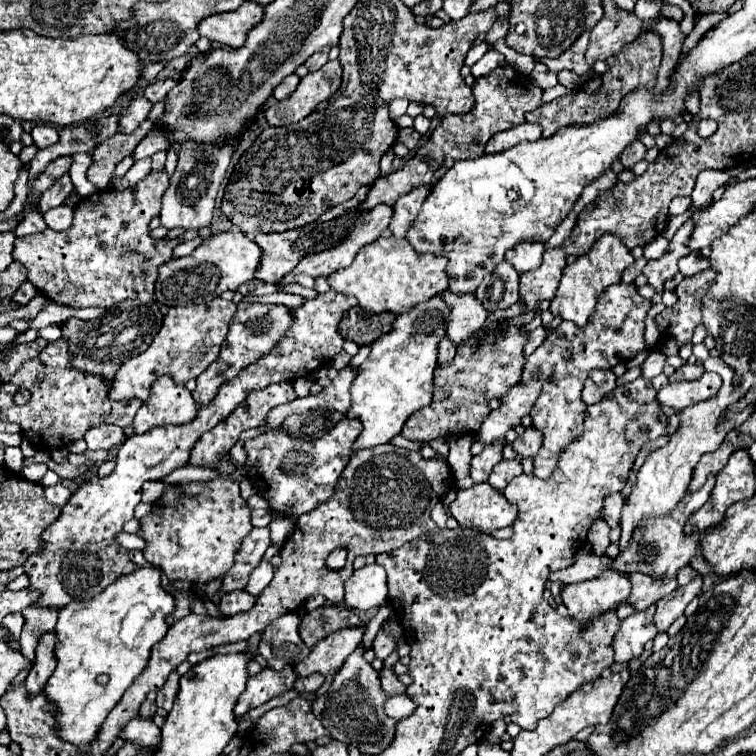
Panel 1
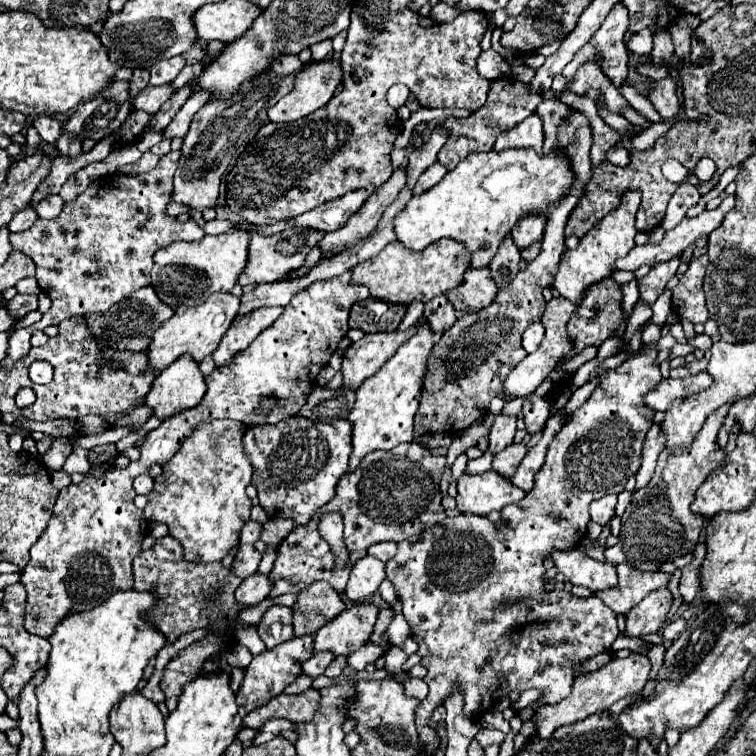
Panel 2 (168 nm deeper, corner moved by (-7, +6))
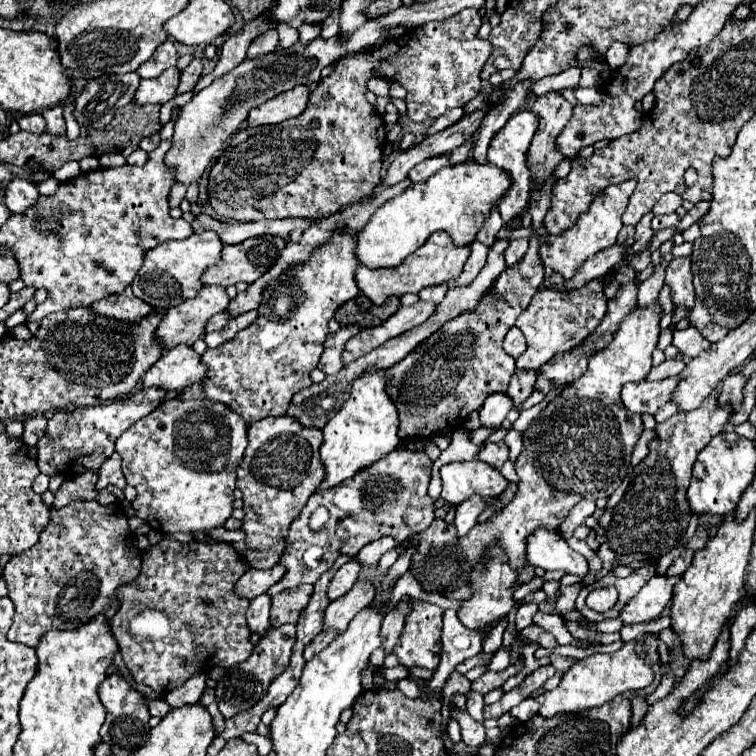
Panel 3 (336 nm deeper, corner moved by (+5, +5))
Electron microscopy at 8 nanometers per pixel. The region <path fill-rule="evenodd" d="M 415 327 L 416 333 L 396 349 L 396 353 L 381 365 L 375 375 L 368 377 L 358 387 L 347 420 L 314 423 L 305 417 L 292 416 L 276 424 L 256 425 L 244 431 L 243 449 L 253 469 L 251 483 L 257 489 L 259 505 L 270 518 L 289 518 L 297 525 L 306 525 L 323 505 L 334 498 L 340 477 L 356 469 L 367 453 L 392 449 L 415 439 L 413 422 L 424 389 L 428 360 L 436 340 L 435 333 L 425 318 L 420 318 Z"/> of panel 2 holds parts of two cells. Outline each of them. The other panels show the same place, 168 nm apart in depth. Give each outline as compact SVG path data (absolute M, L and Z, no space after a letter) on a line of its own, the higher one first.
M425 318L417 321L416 333L396 349L392 357L381 365L381 369L368 377L355 392L355 402L347 420L352 423L352 445L348 472L358 467L367 453L381 449L392 449L415 439L413 422L424 389L428 360L435 345L436 336Z
M292 416L276 424L256 425L244 431L243 449L253 469L251 483L257 489L259 505L270 518L289 518L297 525L306 525L323 505L334 498L338 480L348 472L353 449L352 429L348 420L314 423L305 417Z

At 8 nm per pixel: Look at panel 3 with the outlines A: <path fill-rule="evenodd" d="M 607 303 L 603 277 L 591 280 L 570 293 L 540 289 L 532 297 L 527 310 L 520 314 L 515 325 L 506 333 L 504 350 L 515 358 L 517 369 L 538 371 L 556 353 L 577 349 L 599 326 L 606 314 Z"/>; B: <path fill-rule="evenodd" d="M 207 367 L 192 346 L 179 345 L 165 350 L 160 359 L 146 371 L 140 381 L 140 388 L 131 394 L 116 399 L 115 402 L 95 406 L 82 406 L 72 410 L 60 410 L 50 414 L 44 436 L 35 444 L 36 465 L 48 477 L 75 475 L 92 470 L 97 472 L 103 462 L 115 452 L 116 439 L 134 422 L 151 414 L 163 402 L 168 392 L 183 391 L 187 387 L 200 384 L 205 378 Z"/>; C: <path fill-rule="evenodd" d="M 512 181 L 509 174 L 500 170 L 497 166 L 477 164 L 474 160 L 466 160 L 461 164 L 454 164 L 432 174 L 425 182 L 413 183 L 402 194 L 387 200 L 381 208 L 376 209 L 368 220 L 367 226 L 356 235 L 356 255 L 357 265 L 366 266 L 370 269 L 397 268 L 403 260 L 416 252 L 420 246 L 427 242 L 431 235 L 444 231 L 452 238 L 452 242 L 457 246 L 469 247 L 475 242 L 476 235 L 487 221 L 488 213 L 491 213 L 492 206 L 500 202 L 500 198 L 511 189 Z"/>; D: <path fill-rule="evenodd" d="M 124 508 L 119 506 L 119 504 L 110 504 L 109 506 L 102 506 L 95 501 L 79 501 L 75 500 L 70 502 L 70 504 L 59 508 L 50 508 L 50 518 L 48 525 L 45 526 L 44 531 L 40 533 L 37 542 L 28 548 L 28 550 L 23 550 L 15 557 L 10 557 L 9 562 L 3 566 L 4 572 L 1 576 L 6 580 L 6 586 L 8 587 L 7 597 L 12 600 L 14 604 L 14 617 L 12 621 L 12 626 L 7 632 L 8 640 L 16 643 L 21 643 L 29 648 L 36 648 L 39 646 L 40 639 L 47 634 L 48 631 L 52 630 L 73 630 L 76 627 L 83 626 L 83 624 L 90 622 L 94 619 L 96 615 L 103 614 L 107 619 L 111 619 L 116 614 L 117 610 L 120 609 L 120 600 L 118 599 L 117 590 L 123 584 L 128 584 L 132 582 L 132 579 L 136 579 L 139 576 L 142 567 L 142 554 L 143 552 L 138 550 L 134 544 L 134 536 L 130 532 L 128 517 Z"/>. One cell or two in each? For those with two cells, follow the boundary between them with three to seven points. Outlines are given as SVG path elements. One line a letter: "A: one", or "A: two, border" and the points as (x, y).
A: two, border (515, 325), (526, 343), (524, 351), (515, 359)
B: two, border (141, 387), (146, 388), (155, 385), (167, 390)
C: one
D: one

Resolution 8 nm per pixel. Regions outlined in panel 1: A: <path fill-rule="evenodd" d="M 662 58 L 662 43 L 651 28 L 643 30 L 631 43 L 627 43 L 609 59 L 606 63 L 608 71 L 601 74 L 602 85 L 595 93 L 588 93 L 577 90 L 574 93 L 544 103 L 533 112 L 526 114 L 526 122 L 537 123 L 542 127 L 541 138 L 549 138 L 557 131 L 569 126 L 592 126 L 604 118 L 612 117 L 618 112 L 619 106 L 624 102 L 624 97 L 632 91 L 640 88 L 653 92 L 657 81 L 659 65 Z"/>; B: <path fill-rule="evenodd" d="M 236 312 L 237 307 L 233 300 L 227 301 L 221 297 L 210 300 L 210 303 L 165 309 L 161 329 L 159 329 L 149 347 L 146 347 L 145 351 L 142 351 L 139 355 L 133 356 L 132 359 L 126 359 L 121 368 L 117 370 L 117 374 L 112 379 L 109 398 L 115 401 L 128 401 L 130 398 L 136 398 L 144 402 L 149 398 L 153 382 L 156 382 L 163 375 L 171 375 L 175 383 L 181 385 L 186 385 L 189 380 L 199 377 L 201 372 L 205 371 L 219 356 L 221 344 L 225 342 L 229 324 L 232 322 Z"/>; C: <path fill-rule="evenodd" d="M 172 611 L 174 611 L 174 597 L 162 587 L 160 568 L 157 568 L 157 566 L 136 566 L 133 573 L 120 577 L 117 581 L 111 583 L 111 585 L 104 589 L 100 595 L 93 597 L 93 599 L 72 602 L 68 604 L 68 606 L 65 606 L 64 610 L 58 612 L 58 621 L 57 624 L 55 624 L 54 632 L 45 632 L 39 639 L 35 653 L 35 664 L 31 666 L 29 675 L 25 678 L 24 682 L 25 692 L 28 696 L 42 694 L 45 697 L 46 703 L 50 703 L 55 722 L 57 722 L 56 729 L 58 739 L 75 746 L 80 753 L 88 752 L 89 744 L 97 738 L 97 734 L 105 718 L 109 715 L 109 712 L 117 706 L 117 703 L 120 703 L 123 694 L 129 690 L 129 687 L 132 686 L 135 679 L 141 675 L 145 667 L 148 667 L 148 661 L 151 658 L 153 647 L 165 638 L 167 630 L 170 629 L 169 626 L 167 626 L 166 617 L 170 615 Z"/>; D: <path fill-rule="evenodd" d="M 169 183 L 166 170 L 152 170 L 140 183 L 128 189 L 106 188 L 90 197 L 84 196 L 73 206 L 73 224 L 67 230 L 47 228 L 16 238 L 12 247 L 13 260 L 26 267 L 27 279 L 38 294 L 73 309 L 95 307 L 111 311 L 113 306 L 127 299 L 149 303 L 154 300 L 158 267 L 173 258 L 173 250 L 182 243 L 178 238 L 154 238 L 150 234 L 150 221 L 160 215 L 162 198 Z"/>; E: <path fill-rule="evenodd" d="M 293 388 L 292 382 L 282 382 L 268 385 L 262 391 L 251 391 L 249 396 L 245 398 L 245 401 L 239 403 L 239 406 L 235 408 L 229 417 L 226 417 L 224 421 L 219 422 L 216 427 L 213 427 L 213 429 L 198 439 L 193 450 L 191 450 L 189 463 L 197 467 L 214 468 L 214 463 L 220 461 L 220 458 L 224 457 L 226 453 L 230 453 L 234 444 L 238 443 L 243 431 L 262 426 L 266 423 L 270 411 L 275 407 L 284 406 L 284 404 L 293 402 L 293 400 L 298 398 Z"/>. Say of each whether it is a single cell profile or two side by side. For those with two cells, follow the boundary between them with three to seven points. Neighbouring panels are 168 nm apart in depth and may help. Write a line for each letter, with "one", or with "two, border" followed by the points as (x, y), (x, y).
A: one
B: one
C: two, border (54, 632), (53, 657), (56, 663), (42, 687), (42, 693)
D: one
E: one

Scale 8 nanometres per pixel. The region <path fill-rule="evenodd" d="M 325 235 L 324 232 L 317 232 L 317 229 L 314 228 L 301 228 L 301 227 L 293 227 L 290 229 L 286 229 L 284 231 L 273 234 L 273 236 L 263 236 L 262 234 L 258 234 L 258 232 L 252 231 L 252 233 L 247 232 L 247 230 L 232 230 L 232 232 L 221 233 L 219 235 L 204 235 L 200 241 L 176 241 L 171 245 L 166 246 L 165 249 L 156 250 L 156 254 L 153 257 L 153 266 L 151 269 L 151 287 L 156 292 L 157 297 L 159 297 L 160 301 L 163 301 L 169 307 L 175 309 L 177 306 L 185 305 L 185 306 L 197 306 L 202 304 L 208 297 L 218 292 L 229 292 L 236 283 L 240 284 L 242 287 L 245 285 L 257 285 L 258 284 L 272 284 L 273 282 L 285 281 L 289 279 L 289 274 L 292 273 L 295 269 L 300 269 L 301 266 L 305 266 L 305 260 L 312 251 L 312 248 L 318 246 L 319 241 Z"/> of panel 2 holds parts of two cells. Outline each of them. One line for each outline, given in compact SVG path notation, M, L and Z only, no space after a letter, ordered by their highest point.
M293 227L284 231L273 234L273 236L263 236L258 232L252 231L250 236L248 264L244 267L244 271L237 277L237 283L242 287L245 285L272 284L273 282L285 281L289 279L289 274L295 269L305 266L305 260L312 251L312 248L318 246L319 241L325 235L324 232L317 232L314 228Z
M237 229L219 235L205 234L200 241L176 241L156 250L151 287L160 301L173 309L180 305L197 306L214 293L229 292L248 264L250 236L247 230Z

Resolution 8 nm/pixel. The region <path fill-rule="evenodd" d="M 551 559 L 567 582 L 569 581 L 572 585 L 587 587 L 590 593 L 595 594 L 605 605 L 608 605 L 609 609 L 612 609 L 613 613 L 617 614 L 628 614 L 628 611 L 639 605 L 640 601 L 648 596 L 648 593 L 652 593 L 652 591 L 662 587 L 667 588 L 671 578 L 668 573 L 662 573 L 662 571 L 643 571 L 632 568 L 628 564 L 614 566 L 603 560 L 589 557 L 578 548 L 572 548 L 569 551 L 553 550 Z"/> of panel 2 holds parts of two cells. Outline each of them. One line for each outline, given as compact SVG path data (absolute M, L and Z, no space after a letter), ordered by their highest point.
M578 548L553 550L551 559L567 582L587 587L592 594L617 586L616 566L589 557Z
M619 564L616 570L617 586L600 590L595 596L617 614L628 614L648 593L662 587L667 588L671 578L666 572L643 571L628 564Z

